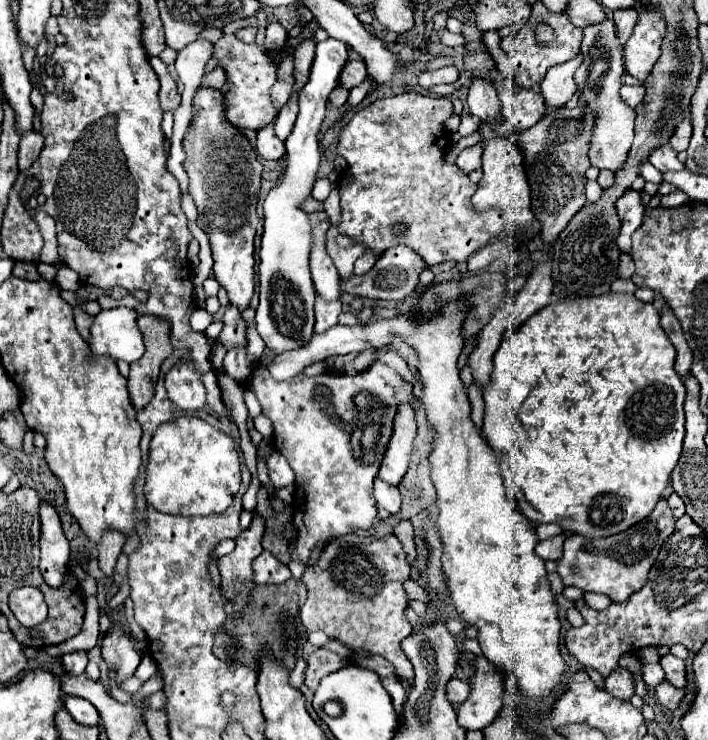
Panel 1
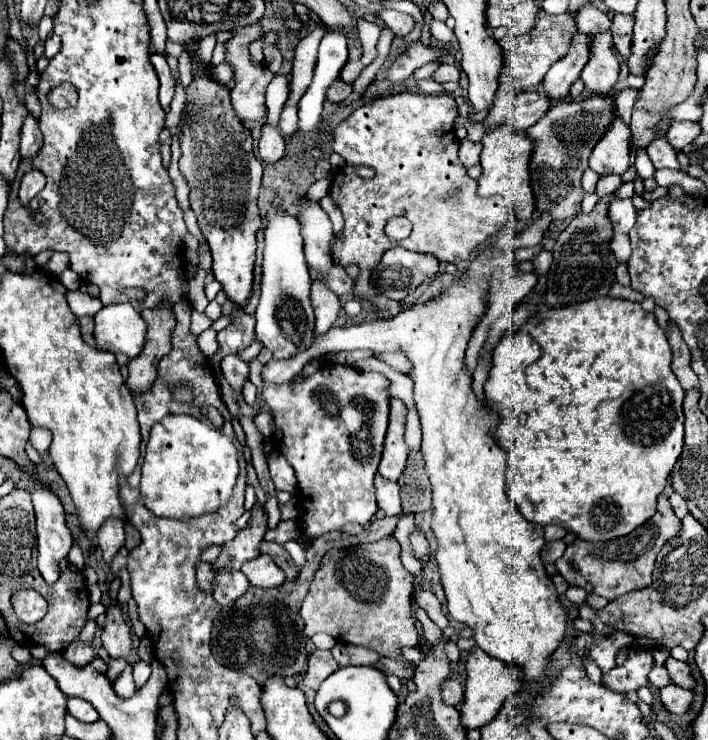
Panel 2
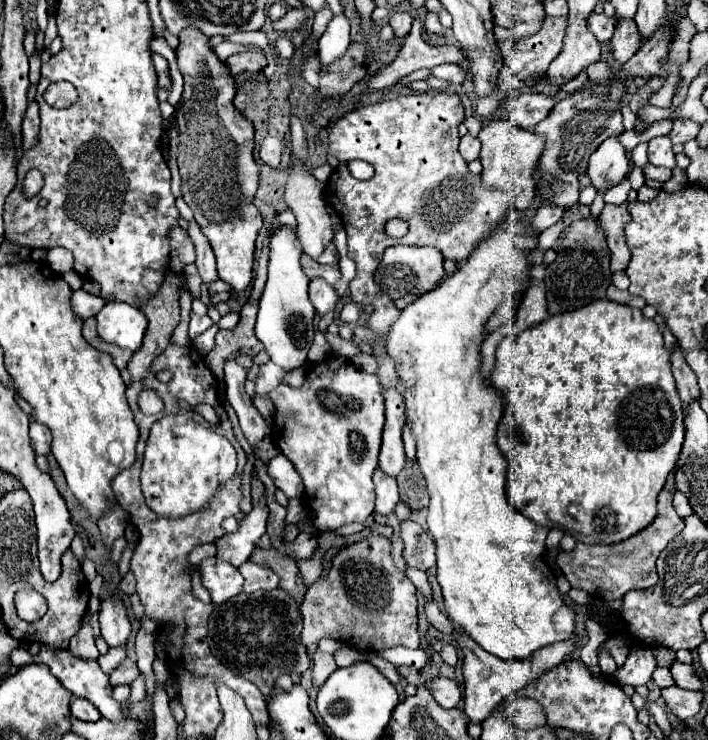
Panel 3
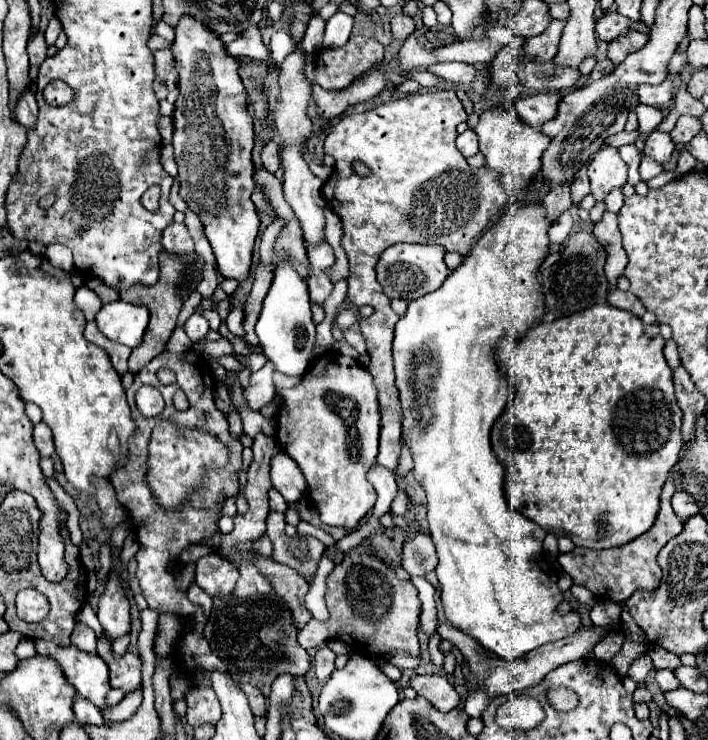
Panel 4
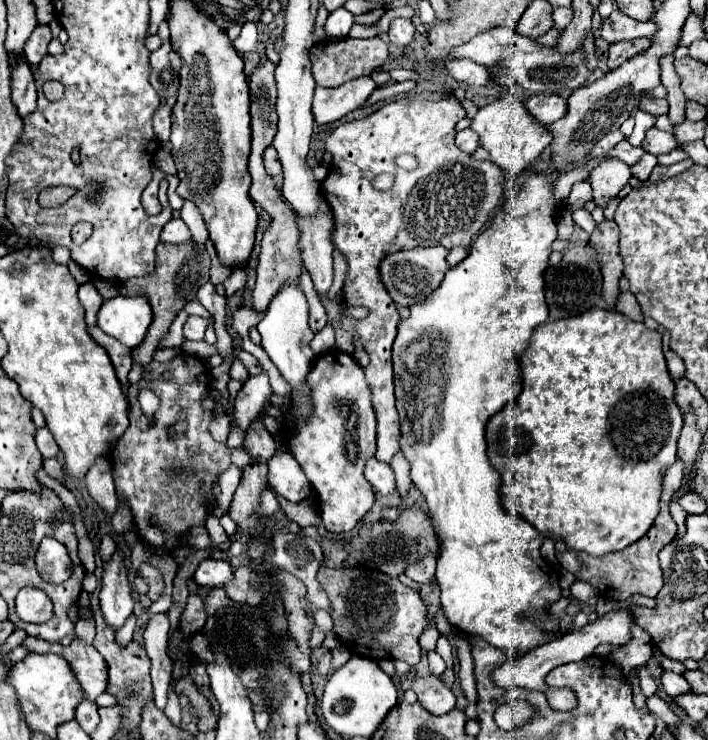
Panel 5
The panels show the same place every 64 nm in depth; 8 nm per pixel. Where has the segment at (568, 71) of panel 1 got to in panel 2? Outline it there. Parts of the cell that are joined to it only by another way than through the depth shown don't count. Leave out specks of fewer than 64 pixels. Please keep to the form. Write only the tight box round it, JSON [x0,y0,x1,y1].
[544,32,592,100]

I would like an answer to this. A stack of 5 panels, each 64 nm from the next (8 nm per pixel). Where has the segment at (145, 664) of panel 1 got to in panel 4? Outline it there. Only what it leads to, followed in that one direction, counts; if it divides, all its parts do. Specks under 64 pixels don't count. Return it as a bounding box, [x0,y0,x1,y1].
[102,694,142,724]

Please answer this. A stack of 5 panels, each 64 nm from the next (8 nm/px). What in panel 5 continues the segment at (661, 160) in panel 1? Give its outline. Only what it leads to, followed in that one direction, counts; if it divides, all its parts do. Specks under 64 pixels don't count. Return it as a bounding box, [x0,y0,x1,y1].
[642,126,676,154]

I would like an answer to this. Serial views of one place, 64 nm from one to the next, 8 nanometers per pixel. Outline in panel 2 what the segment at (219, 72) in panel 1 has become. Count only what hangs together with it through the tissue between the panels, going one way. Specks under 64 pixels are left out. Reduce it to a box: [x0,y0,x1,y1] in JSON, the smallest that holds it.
[210,62,233,85]

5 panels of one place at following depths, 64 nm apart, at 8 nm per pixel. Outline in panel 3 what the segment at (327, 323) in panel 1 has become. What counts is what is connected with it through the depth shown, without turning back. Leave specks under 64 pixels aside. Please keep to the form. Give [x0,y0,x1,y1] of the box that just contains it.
[310,278,359,358]

